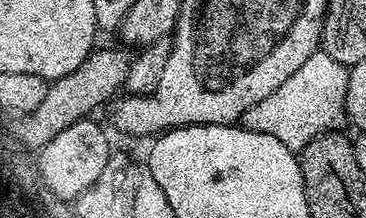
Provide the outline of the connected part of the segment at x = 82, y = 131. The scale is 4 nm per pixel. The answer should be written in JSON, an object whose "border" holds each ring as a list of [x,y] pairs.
{"border":[[[85,118],[66,126],[62,134],[50,138],[50,142],[46,142],[46,146],[39,149],[39,179],[48,187],[45,189],[60,200],[75,201],[77,196],[81,196],[98,179],[98,174],[102,174],[102,169],[106,166],[110,155],[108,140],[94,121],[95,119]]]}

